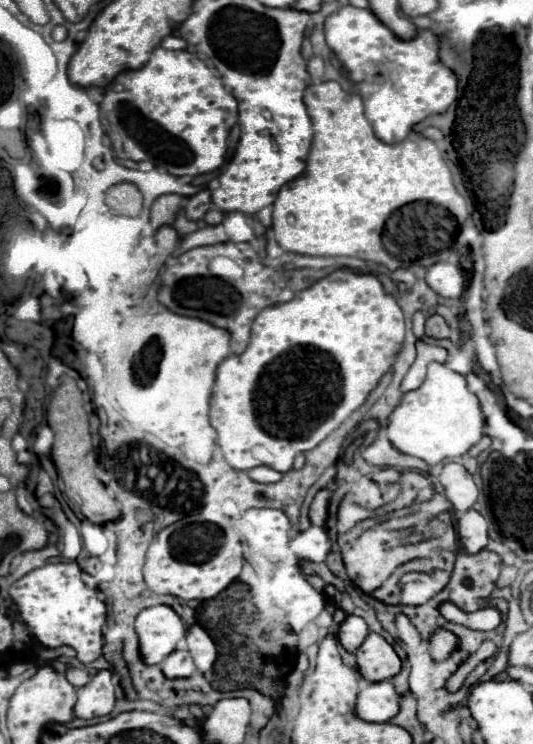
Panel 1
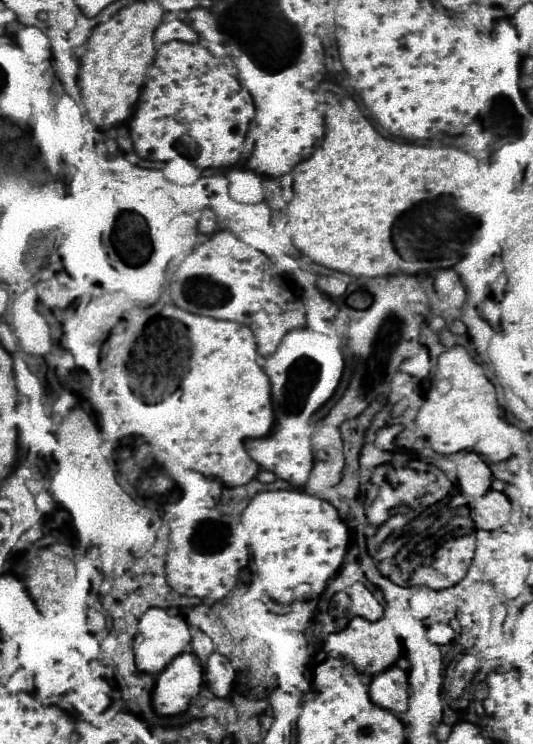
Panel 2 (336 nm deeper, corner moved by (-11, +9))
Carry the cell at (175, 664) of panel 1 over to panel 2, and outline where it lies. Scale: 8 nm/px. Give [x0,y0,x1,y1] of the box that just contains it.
[152,651,204,719]

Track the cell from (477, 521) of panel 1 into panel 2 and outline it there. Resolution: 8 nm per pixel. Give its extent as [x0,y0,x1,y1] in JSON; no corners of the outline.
[470,491,510,531]

